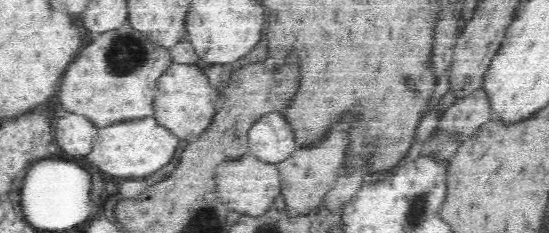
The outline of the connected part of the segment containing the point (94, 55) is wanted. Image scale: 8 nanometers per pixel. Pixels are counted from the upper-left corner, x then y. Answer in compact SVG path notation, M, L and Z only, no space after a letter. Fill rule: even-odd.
M127 16L120 27L98 33L96 39L92 39L90 45L86 45L68 65L61 77L58 99L68 111L84 113L98 127L115 120L153 115L153 93L157 79L171 62L168 48L153 43L147 33L132 27Z

